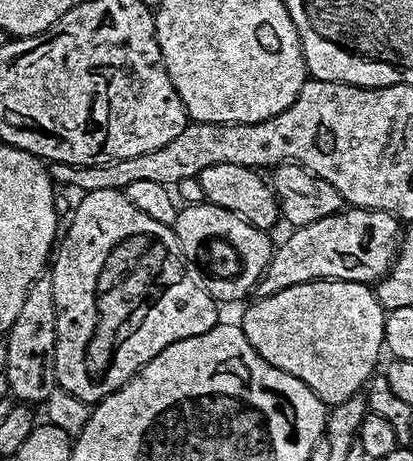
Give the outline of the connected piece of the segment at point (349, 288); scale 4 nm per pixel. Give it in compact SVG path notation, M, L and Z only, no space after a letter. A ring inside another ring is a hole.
M306 282L273 296L255 298L243 314L243 334L271 366L301 380L328 407L356 397L376 373L379 353L384 353L385 309L376 291L366 282Z

